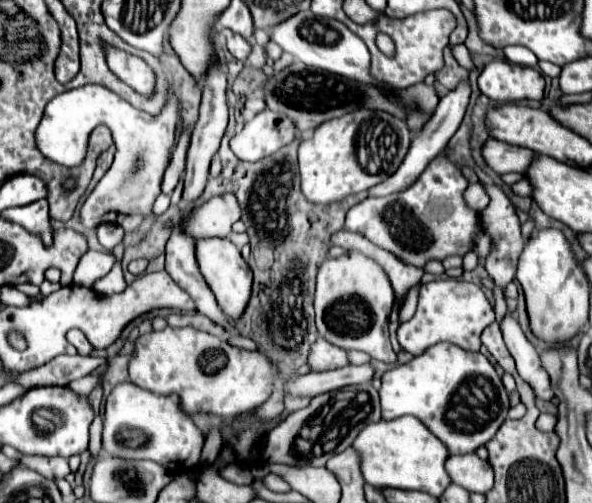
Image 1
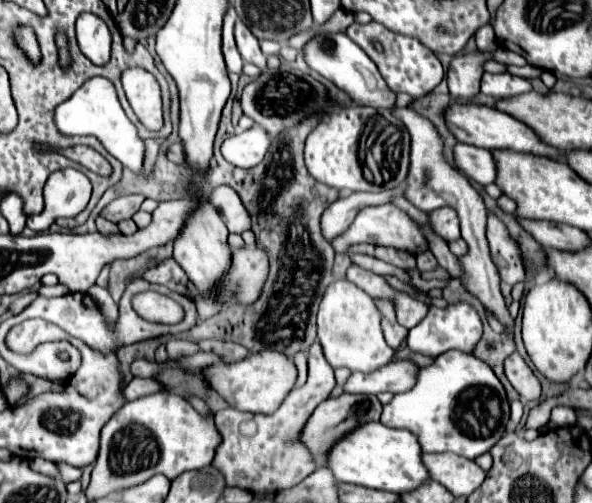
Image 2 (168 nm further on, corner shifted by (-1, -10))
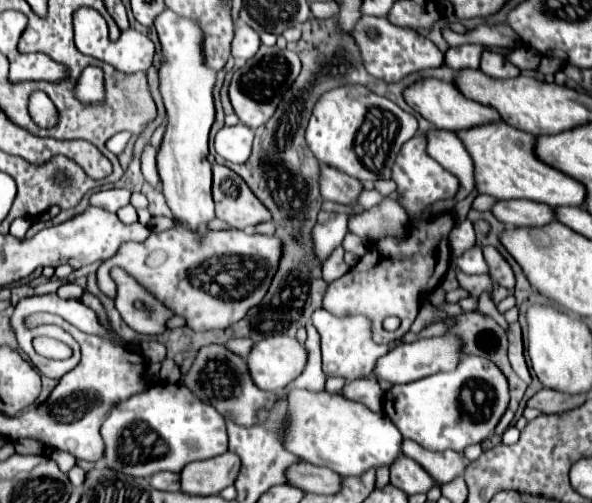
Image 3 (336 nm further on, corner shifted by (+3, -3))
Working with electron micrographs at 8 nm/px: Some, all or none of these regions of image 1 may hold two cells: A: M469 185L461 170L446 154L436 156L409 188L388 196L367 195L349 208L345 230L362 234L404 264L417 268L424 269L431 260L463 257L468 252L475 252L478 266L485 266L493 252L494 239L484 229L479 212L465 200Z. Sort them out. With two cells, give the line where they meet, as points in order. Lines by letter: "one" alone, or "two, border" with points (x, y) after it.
A: one

